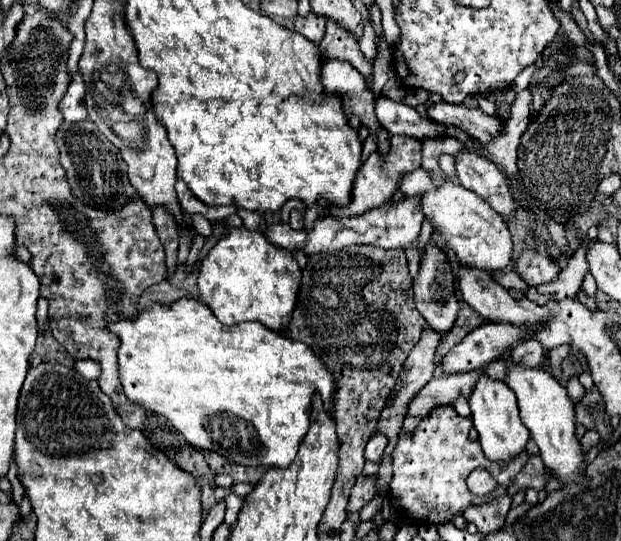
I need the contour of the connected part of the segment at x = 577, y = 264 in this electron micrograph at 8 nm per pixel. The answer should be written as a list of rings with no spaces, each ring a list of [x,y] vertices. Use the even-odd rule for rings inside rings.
[[[579,247],[575,251],[575,255],[569,259],[569,265],[561,271],[557,281],[545,283],[545,285],[537,285],[531,287],[527,291],[527,299],[535,301],[539,305],[545,305],[551,299],[567,299],[567,297],[575,297],[581,283],[583,283],[583,275],[589,269],[589,263],[585,259],[585,249]]]

